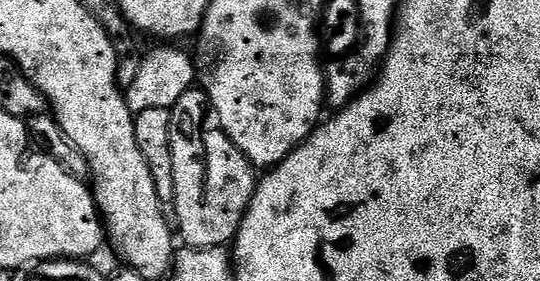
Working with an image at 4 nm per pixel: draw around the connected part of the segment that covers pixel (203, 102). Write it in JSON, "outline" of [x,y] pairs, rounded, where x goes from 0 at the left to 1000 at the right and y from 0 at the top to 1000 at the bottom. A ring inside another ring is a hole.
{"outline":[[[357,313],[320,370],[317,395],[317,537],[320,541],[320,669],[324,673],[324,776],[328,819],[339,829],[348,879],[385,890],[396,875],[420,875],[433,865],[446,811],[446,783],[461,740],[476,658],[476,605],[424,498],[415,463],[394,445],[394,395],[387,342],[372,313]]]}

